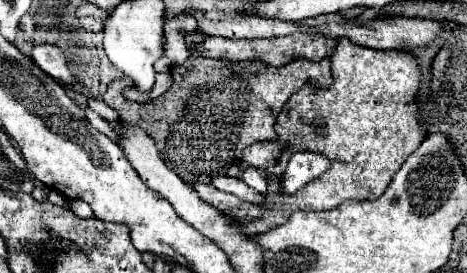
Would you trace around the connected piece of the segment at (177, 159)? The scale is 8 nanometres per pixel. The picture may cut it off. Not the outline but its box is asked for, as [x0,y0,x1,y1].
[102,56,332,180]

